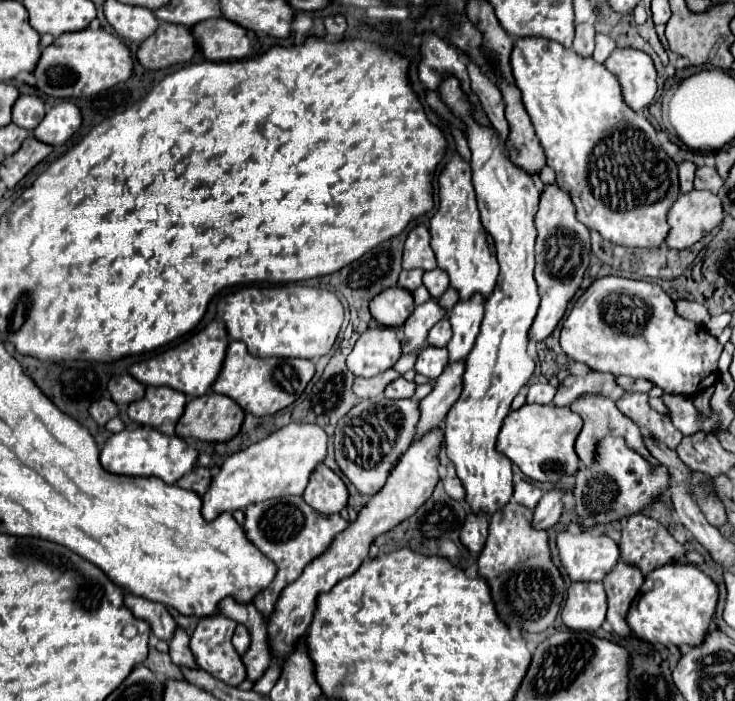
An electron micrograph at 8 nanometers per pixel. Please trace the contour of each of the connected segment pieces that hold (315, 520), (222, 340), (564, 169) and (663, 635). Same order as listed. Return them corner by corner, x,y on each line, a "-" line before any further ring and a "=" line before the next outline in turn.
301,495
279,497
279,499
269,499
269,501
259,501
259,503
249,505
249,509
245,509
245,525
243,525
247,531
247,537
263,555
275,561
279,569
273,585
269,585
269,589
265,589
265,593
261,593
257,601
253,601
255,607
263,615
271,615
275,611
275,603
281,591
289,583
299,579
305,565
311,563
315,557
319,557
329,547
329,543
335,539
335,535
341,533
347,525
349,523
341,515
317,513
313,507
305,503
=
211,321
205,329
197,331
191,335
187,341
169,347
149,359
137,361
129,365
129,373
141,381
143,385
169,385
181,393
185,393
189,399
201,397
207,393
207,389
213,385
221,371
221,363
225,359
225,349
227,349
227,329
223,321
=
529,37
529,39
521,39
515,41
515,49
513,49
513,57
511,57
511,67
513,67
513,75
515,75
515,83
523,93
523,105
531,117
531,123
535,127
535,133
545,149
545,157
547,157
547,165
557,171
557,185
567,191
577,207
577,219
587,225
589,229
597,229
601,233
603,239
615,243
615,245
625,245
625,247
659,247
667,235
669,235
669,223
667,223
667,213
673,207
673,203
679,197
679,177
677,177
677,163
663,151
659,139
657,139
657,131
653,129
653,125
643,117
637,115
633,109
629,109
623,103
621,97
621,87
615,81
615,77
605,69
605,65
595,63
593,59
583,59
579,57
575,51
571,49
561,49
561,45
553,43
553,41
545,41
541,37
=
667,563
645,577
641,593
625,619
633,629
633,635
647,643
699,645
709,631
717,597
717,585
699,567
689,563

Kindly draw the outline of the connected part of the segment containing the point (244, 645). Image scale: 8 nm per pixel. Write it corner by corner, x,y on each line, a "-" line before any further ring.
237,625
235,635
233,635
233,645
235,645
235,649
237,649
241,655
247,653
247,649
249,649
249,631
247,631
247,627

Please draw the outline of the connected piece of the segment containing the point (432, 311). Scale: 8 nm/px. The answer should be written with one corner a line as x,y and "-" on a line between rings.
429,299
427,303
415,307
411,317
403,325
401,337
401,351
407,353
421,353
423,345
427,343
429,329
445,317
445,311
437,305
437,299

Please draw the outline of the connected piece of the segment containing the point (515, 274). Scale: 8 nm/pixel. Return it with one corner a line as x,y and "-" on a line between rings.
447,77
439,89
441,99
449,109
467,123
469,149
471,149
471,169
473,185
477,193
477,203
481,211
481,223
493,237
497,247
497,261
501,265
497,285
485,301
485,317
481,323
481,333
465,359
463,391
459,401
449,409
443,435
449,459
455,463
457,475
465,487
465,501
471,511
487,511
493,515
501,509
511,493
511,461
501,451
497,451
497,435
503,419
511,411
511,401
523,385
531,379
535,371
535,361
529,355
529,329
539,309
539,293
533,277
535,269
535,225
533,217
537,213
539,193
533,179
515,167
509,157
505,143
499,139
495,129
479,127
469,115
469,103
459,89
459,81

